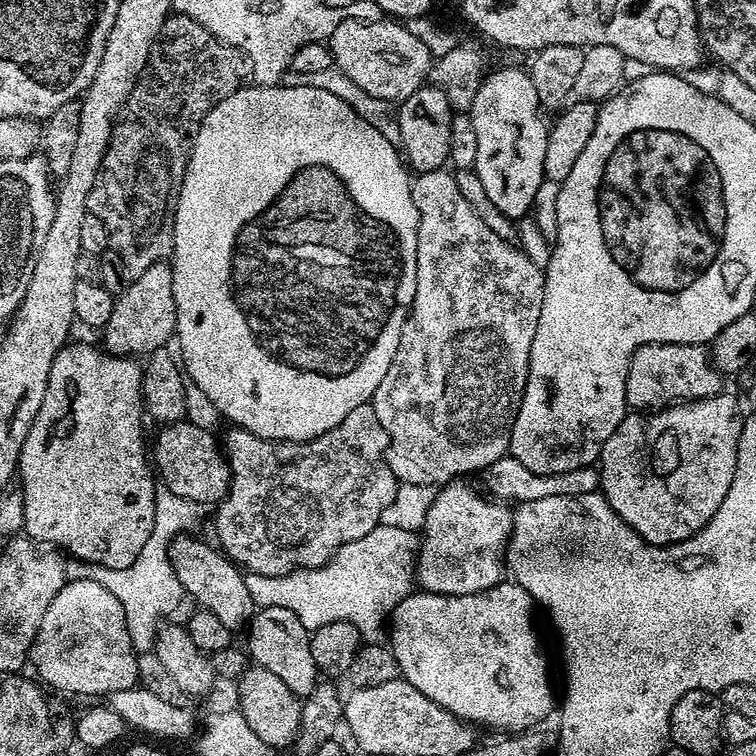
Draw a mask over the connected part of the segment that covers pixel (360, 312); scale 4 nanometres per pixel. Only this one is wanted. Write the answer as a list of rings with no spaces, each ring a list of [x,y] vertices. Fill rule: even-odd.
[[[245,86],[240,88],[230,98],[223,100],[218,106],[206,114],[206,118],[197,130],[192,154],[188,157],[188,169],[184,172],[184,184],[180,188],[180,197],[176,200],[176,221],[174,222],[174,242],[172,243],[172,254],[170,265],[173,270],[173,292],[174,302],[177,304],[179,316],[179,327],[175,335],[182,340],[179,359],[186,369],[186,376],[197,383],[206,392],[207,398],[213,400],[214,406],[219,408],[219,415],[232,419],[231,423],[237,428],[245,428],[261,436],[263,440],[275,440],[277,442],[307,442],[316,435],[326,434],[333,424],[340,424],[350,410],[371,401],[372,392],[378,390],[378,382],[386,378],[388,361],[394,358],[396,353],[396,341],[402,334],[404,317],[409,308],[412,307],[412,289],[416,279],[416,255],[418,254],[418,210],[412,197],[412,185],[410,176],[404,173],[405,161],[398,151],[397,145],[386,142],[374,126],[370,126],[356,109],[350,107],[342,98],[334,98],[334,94],[326,94],[326,90],[314,90],[306,86],[297,88],[286,88],[283,86]]]

